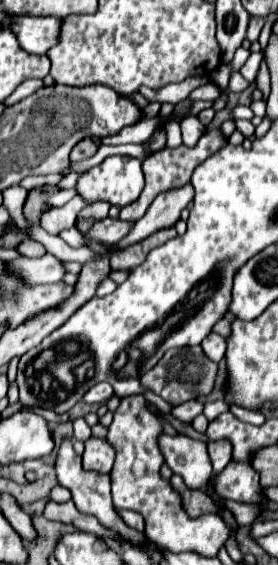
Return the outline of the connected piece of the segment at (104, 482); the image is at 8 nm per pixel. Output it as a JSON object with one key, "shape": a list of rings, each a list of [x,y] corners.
{"shape":[[[65,438],[59,446],[59,452],[57,452],[57,460],[55,460],[55,472],[57,472],[57,482],[61,486],[65,486],[69,492],[71,492],[71,500],[73,504],[77,506],[79,512],[85,512],[85,514],[93,514],[97,516],[97,520],[107,526],[107,528],[113,528],[117,530],[123,538],[131,540],[133,544],[143,544],[145,542],[145,536],[133,528],[129,528],[121,516],[113,510],[113,502],[111,502],[111,478],[109,474],[97,474],[97,472],[85,472],[83,466],[81,466],[81,456],[75,454],[73,450],[73,440],[71,438]]]}

